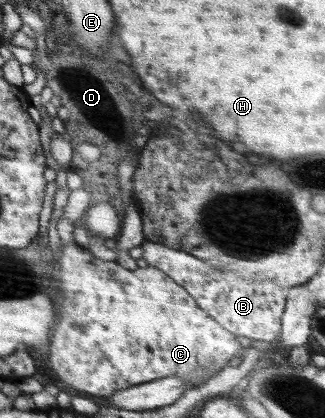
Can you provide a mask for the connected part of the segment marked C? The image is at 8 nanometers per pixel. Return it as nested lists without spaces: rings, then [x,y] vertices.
[[[74,243],[63,244],[61,252],[55,258],[58,270],[58,278],[62,282],[62,302],[57,302],[58,313],[56,314],[55,326],[52,330],[51,344],[48,346],[49,350],[49,366],[54,370],[58,377],[68,385],[68,387],[81,391],[87,395],[96,397],[108,397],[112,394],[119,393],[120,390],[126,390],[136,385],[143,385],[151,380],[158,380],[167,377],[177,377],[187,383],[190,387],[202,385],[208,379],[215,377],[220,373],[228,362],[240,354],[242,345],[238,341],[235,334],[227,328],[222,327],[216,319],[207,313],[199,306],[199,303],[192,298],[189,291],[180,286],[171,276],[165,271],[160,270],[159,267],[148,265],[146,268],[136,267],[134,270],[128,270],[121,263],[116,261],[105,261],[99,256],[92,253],[86,247],[82,247]]]

